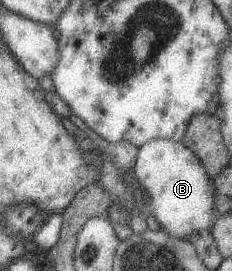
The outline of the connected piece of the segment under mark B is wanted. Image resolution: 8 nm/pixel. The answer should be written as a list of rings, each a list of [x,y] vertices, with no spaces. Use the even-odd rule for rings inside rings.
[[[165,138],[149,140],[137,149],[136,160],[134,160],[135,163],[131,170],[140,186],[139,192],[142,198],[149,197],[151,200],[150,204],[145,207],[150,211],[160,230],[168,236],[175,236],[185,241],[189,240],[194,232],[198,235],[205,230],[210,232],[216,215],[214,211],[215,189],[204,166],[200,164],[200,160],[194,156],[192,150],[184,146],[184,143]]]

